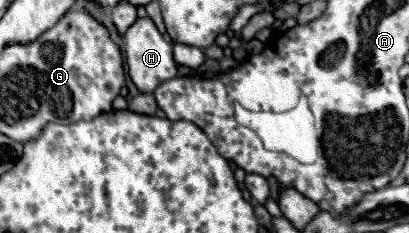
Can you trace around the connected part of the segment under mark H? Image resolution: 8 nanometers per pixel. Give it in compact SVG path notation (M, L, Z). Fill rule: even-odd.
M138 18L124 34L124 42L126 42L126 62L128 62L128 74L132 78L132 82L138 86L138 90L142 92L152 92L160 82L168 80L168 78L176 78L178 76L178 68L174 62L174 54L172 54L172 44L164 40L164 36L158 32L156 24L152 22L152 18Z

